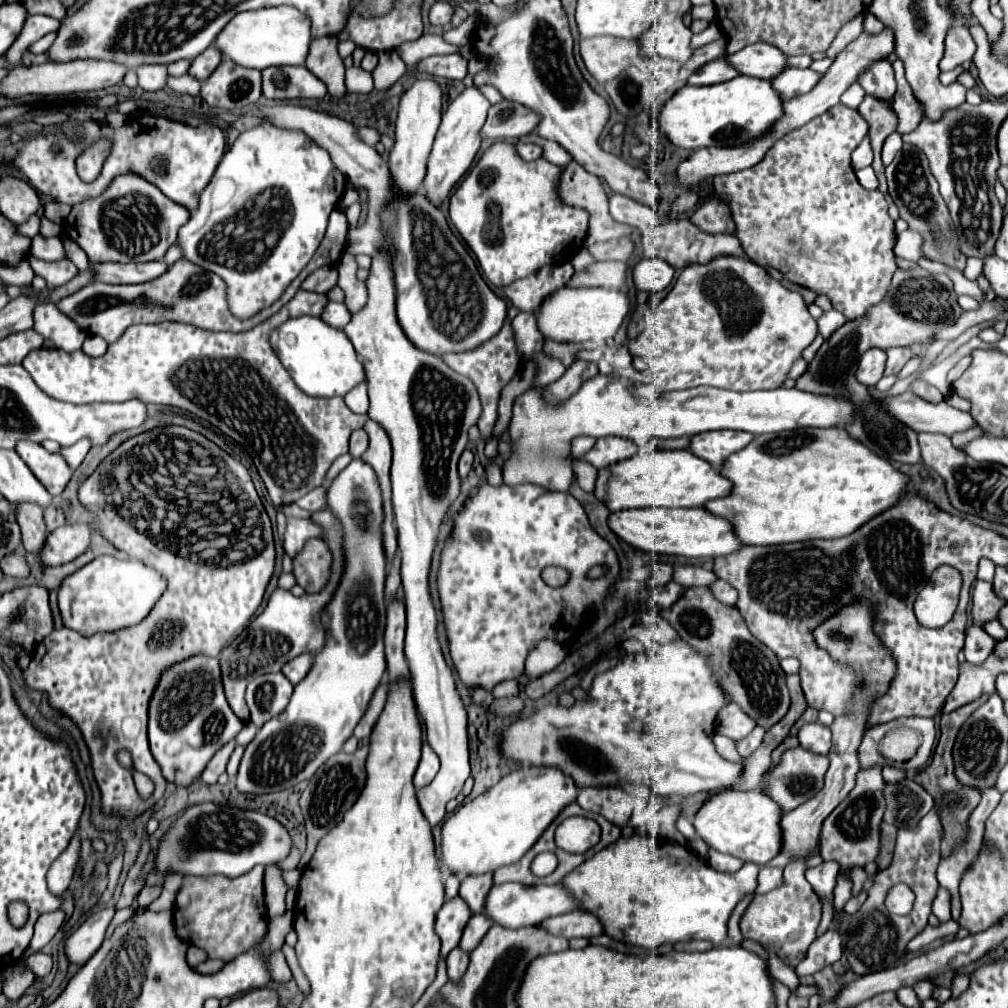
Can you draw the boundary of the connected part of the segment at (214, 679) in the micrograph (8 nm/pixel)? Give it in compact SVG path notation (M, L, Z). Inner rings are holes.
M196 654L164 670L148 706L148 740L152 756L166 780L176 786L190 786L202 774L214 752L232 740L240 728L242 720L230 710L224 696L218 658Z

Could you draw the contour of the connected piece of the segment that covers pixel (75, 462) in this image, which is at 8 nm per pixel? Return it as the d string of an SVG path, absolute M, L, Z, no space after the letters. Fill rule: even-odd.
M80 440L80 442L74 444L72 448L62 448L60 454L66 458L68 466L70 466L72 470L76 470L76 468L80 466L80 462L84 460L84 456L88 454L88 450L90 450L90 442L88 442L88 440Z

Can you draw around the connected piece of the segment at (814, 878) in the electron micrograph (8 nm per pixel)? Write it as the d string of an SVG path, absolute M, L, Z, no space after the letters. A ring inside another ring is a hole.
M824 862L822 866L810 868L806 872L806 880L812 884L814 892L818 894L822 906L824 906L824 914L822 914L822 928L828 928L832 916L834 916L834 908L832 908L832 900L834 900L834 886L836 886L836 878L838 878L840 866L836 862Z

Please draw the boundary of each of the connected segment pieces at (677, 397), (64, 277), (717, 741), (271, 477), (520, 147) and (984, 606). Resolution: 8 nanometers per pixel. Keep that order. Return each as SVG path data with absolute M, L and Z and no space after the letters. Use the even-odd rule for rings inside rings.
M594 376L586 380L580 390L558 406L548 406L542 400L540 388L530 388L522 396L514 400L514 414L510 422L510 436L512 436L512 458L504 464L504 484L520 486L520 484L534 484L542 486L544 490L552 492L566 492L572 482L572 468L570 468L570 440L584 434L584 436L620 436L636 446L646 444L650 438L680 438L680 436L694 436L710 430L744 430L750 434L768 434L768 432L782 432L794 428L828 428L828 426L846 426L852 420L852 404L846 400L836 400L828 396L808 394L796 388L774 388L774 390L758 390L758 392L730 392L712 386L698 386L678 392L658 394L656 398L636 402L634 384L630 380L618 376Z
M32 254L26 256L26 260L30 262L32 270L36 276L42 276L48 282L48 288L54 286L62 286L66 284L70 278L74 278L78 274L76 266L70 260L60 260L60 262L44 262L34 258Z
M716 734L714 736L714 746L716 746L716 752L724 758L724 760L730 760L730 762L738 762L740 760L740 754L736 750L736 742L732 738L726 738L726 736L720 736Z
M298 290L296 296L294 296L286 306L282 306L280 312L276 312L274 316L270 316L268 320L264 320L262 324L258 324L258 326L254 326L252 330L246 330L246 332L238 332L238 334L234 334L234 332L210 332L210 330L194 328L194 326L190 326L190 324L176 324L176 322L146 324L146 326L144 326L144 324L138 324L138 326L130 326L130 328L126 330L126 334L124 334L118 342L110 344L110 346L108 346L108 352L106 352L104 356L100 356L100 358L90 358L90 356L86 356L82 350L68 354L68 352L58 350L58 348L56 348L56 350L38 348L38 350L32 350L32 352L24 358L22 366L30 372L32 380L36 382L36 386L38 386L42 392L46 392L50 398L56 398L56 400L62 400L62 402L70 402L70 404L92 404L92 402L126 402L126 400L138 398L138 400L148 402L148 404L152 402L152 404L164 404L164 406L182 408L182 410L194 414L196 418L210 422L210 424L216 426L222 434L230 436L232 440L236 440L238 444L242 444L242 446L246 448L246 452L248 452L248 454L252 456L252 460L254 460L254 466L258 468L258 474L262 476L262 480L264 480L264 484L266 484L266 488L268 488L268 494L270 494L272 502L274 502L274 504L290 504L290 502L302 498L306 492L310 492L310 490L322 486L324 476L326 476L330 464L332 464L338 456L342 456L342 454L348 452L348 438L350 438L352 430L362 428L364 422L368 420L366 414L356 414L356 412L352 412L352 410L344 404L344 398L340 398L340 396L336 396L336 398L312 398L312 396L306 396L300 388L296 388L294 380L290 378L290 374L286 372L286 368L282 366L282 362L278 360L278 356L274 354L274 350L272 350L270 344L268 344L268 334L270 334L270 330L274 330L276 326L280 326L282 320L284 320L284 316L300 316L300 314L320 316L320 312L322 312L322 308L326 306L326 302L328 302L328 298L326 298L324 294Z
M516 144L516 152L522 160L530 162L530 160L538 160L542 156L542 148L536 146L536 144Z
M978 580L972 592L972 624L984 626L986 622L998 620L998 610L1006 604L1006 600L1000 600L994 594L994 588L990 582Z

